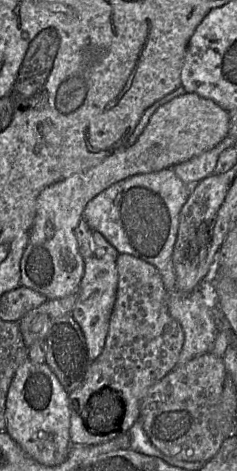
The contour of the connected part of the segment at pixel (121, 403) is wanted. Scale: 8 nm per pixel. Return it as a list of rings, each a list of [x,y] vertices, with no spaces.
[[[92,231],[92,240],[96,257],[112,256],[116,259],[118,286],[103,351],[91,363],[82,385],[69,393],[70,439],[77,445],[99,444],[130,431],[138,421],[141,399],[151,386],[175,368],[184,342],[180,324],[168,311],[167,291],[157,268],[133,255],[119,254],[98,231]]]

